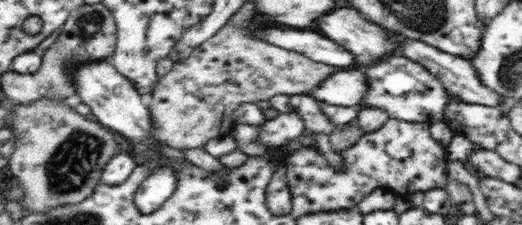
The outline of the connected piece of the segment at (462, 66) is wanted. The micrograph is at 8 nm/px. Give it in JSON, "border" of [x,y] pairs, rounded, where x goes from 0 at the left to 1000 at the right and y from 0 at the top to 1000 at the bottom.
{"border":[[[743,133],[743,156],[761,196],[757,244],[782,253],[787,271],[812,298],[826,333],[841,351],[843,373],[854,396],[860,422],[875,427],[889,453],[904,462],[941,476],[956,476],[960,467],[958,422],[921,369],[912,307],[902,289],[898,267],[883,258],[883,249],[856,240],[852,227],[837,218],[837,209],[828,209],[810,182],[780,169],[768,151],[761,151],[761,142],[753,142],[753,133]]]}

